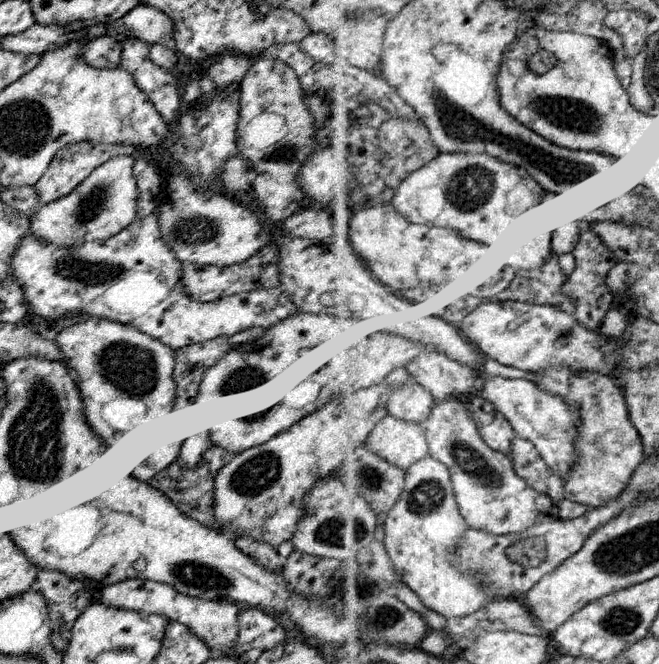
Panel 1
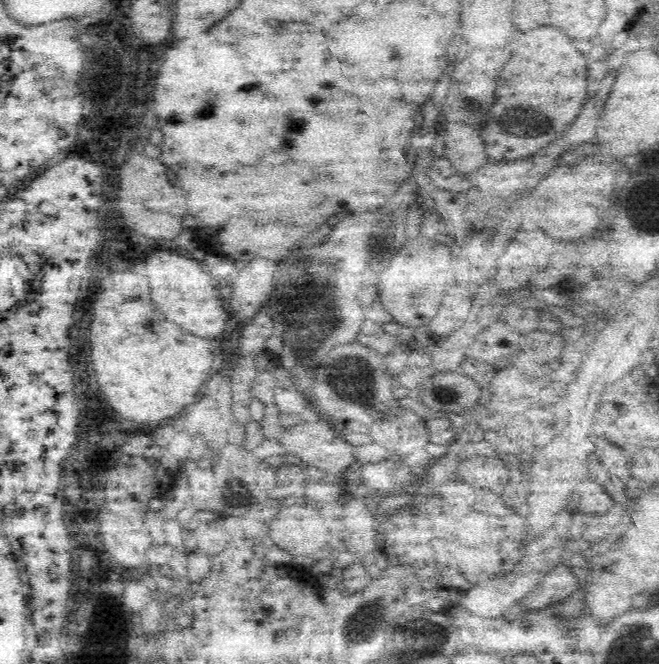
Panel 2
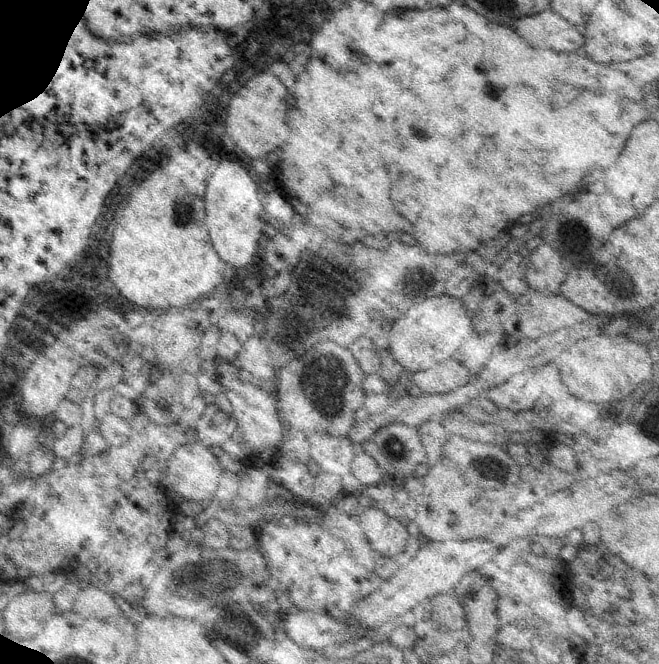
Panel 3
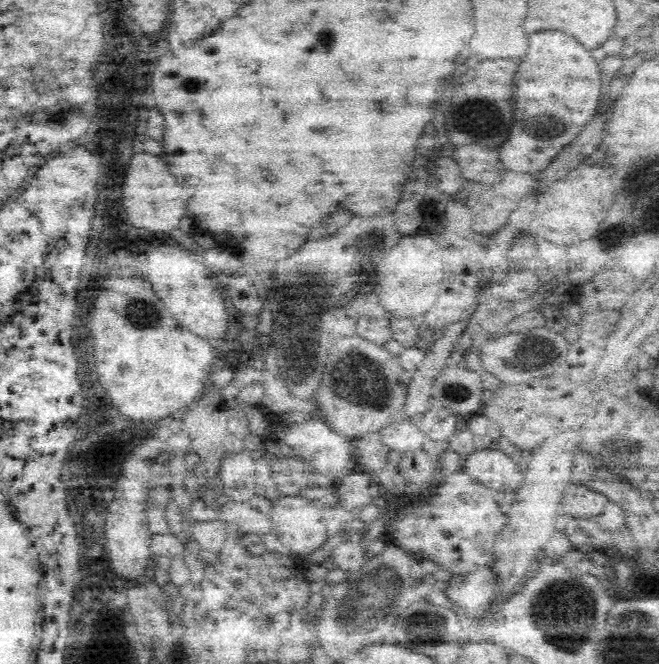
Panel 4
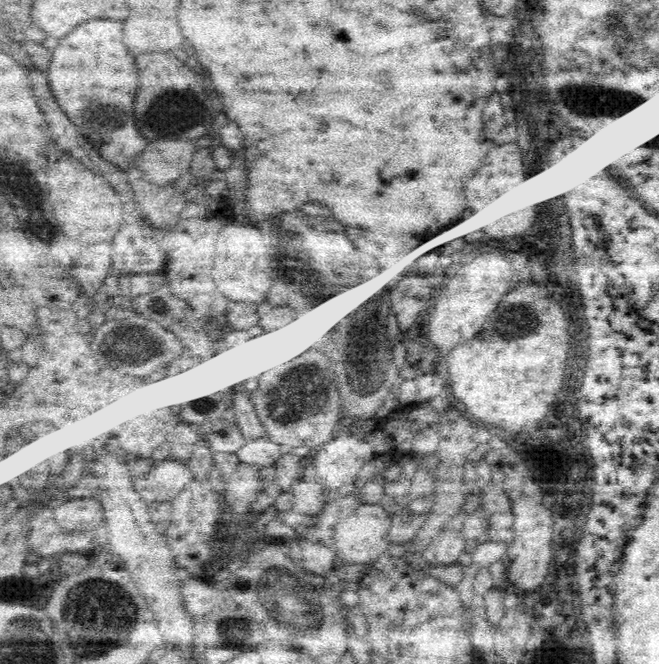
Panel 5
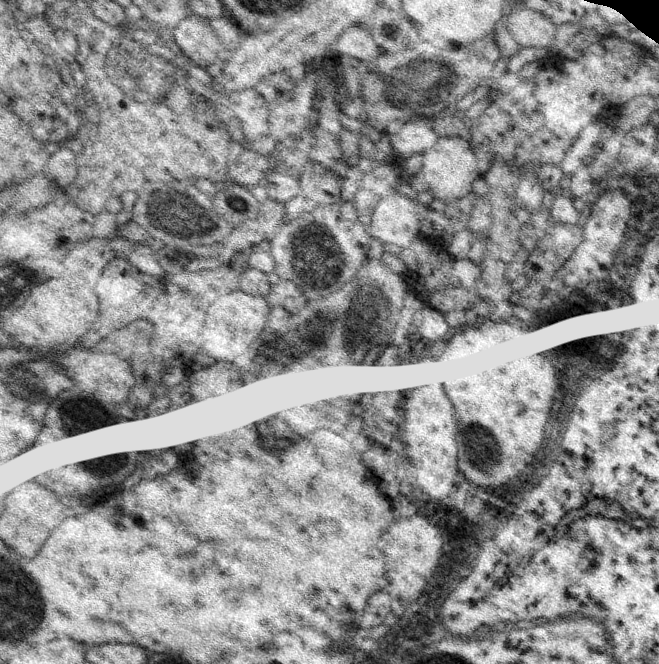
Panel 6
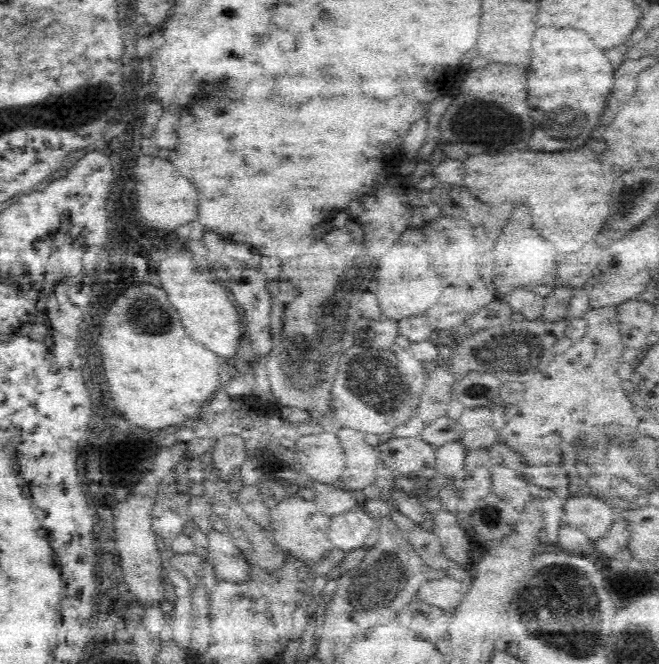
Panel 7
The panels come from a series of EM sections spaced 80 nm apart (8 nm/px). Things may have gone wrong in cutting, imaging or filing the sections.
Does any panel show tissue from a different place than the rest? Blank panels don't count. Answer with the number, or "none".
1

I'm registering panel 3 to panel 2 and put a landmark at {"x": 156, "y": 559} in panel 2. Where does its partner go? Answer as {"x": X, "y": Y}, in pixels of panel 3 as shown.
{"x": 59, "y": 414}

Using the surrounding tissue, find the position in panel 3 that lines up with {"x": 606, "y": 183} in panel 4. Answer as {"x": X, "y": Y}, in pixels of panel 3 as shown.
{"x": 642, "y": 365}

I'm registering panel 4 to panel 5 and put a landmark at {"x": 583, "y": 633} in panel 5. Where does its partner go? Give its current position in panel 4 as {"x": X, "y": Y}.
{"x": 78, "y": 628}

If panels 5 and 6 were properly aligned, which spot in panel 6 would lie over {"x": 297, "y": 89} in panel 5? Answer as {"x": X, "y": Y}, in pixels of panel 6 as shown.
{"x": 190, "y": 534}

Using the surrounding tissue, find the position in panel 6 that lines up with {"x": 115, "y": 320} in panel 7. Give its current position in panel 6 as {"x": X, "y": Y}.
{"x": 510, "y": 459}

